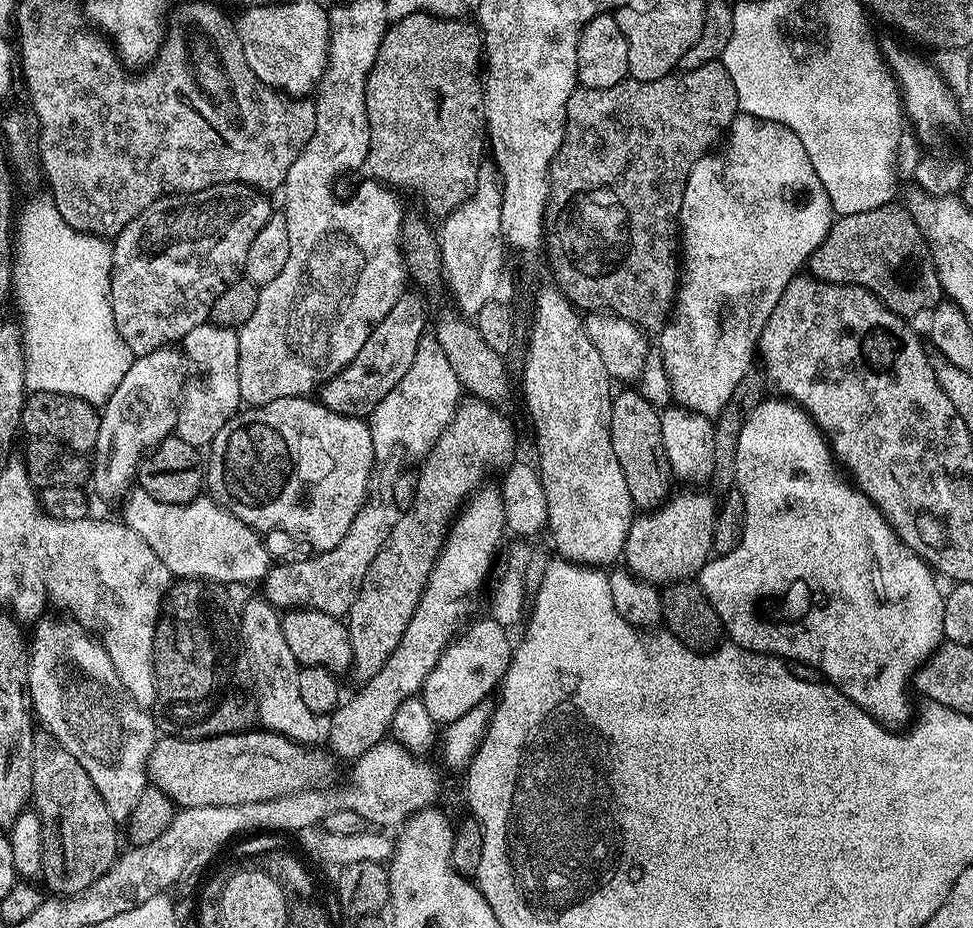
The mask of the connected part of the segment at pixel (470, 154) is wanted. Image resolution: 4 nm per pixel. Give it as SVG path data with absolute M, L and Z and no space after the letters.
M425 12L391 21L378 46L366 84L370 146L364 168L385 185L397 189L414 188L429 208L439 214L453 212L476 189L482 167L480 159L484 152L486 156L482 83L484 41L479 27L466 21L464 18L447 20Z

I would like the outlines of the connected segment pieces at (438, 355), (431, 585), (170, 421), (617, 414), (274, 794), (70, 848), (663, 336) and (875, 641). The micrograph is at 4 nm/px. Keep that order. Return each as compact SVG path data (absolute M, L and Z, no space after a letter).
M435 335L421 336L410 370L406 370L406 374L402 374L402 382L398 382L398 386L394 386L394 390L382 398L382 402L378 402L367 421L373 446L372 469L365 502L358 510L350 530L340 544L328 552L316 552L309 560L292 560L277 568L276 565L269 567L262 580L263 595L269 604L280 610L312 608L331 616L347 617L356 595L360 593L370 562L388 541L396 524L398 507L392 487L396 484L396 475L404 468L408 448L427 449L436 440L441 427L451 420L461 399L458 374L450 370L450 362L446 362L442 346L436 341Z
M493 489L483 492L481 491L452 521L444 547L440 549L440 556L424 587L422 598L410 618L410 626L406 626L406 634L402 634L402 642L398 642L394 654L384 663L382 670L378 670L376 676L369 676L363 681L364 685L361 686L357 696L352 696L349 700L347 697L346 702L341 703L340 707L331 713L330 719L327 721L327 725L332 730L331 743L336 745L336 755L345 761L356 761L366 750L370 750L370 746L380 743L389 735L392 719L401 701L407 697L415 697L419 693L420 689L424 687L426 674L430 674L430 670L436 665L438 658L444 653L444 649L457 635L456 619L459 618L460 611L464 608L464 599L472 595L476 587L483 582L484 575L487 574L492 564L492 554L495 552L500 538L506 534L503 500L499 491Z
M166 347L147 352L145 356L136 356L126 370L126 378L118 382L114 394L110 394L108 401L102 406L98 442L90 460L90 484L91 487L96 487L97 494L104 500L119 501L133 487L140 471L140 461L167 436L173 435L176 427L176 410L182 391L182 356L179 351L172 351L176 350Z
M617 391L612 397L612 413L610 414L610 442L614 442L614 454L618 458L618 466L622 466L622 478L626 478L626 490L630 490L633 505L640 510L656 510L669 499L673 491L674 477L670 470L670 462L666 458L666 446L662 446L662 422L660 412L639 391Z
M256 730L252 736L229 737L222 740L185 743L182 736L161 735L148 751L146 776L151 787L162 790L180 808L198 806L236 806L258 800L276 800L289 792L305 787L301 781L305 761L300 750L288 741L268 735L266 730Z
M40 730L32 738L32 798L31 807L36 817L42 822L42 866L44 867L43 883L52 887L53 893L61 896L75 896L97 880L103 872L115 862L118 855L116 848L117 817L110 814L102 794L90 782L90 774L61 746L53 740L46 730Z
M738 114L732 119L732 127L728 129L723 144L724 149L721 152L712 150L700 156L698 162L694 162L688 175L686 190L682 194L680 231L678 233L679 239L682 241L682 279L678 284L674 307L667 317L666 323L658 332L660 335L658 351L664 363L666 378L670 382L672 400L681 408L688 408L691 412L697 412L709 418L715 418L718 415L722 406L726 406L726 402L730 402L730 394L734 394L734 386L738 386L738 382L742 382L742 378L747 372L753 371L760 335L774 306L778 306L778 298L782 298L788 283L803 269L800 267L803 264L805 267L811 261L814 250L820 248L820 243L826 238L834 219L830 198L826 194L818 174L814 174L814 166L810 166L810 154L806 154L806 146L802 146L802 141L799 140L798 134L794 134L794 130L773 120Z
M784 398L761 400L760 405L746 418L742 426L742 434L738 434L735 487L740 489L746 502L740 545L730 550L728 556L716 556L709 559L700 571L698 583L708 601L714 606L727 639L737 648L745 648L751 652L763 652L784 660L797 659L800 662L809 663L810 666L820 671L821 677L827 683L833 684L842 694L846 694L850 702L854 702L866 714L873 716L879 724L904 726L914 716L914 708L912 712L912 704L908 701L908 688L910 692L910 685L920 665L930 659L944 640L942 618L944 617L945 593L940 592L939 586L936 585L937 577L933 569L929 568L928 561L920 559L911 548L907 548L899 540L896 533L892 531L892 527L889 526L887 518L876 509L876 503L866 498L866 494L849 483L847 479L840 480L839 475L841 476L841 473L834 467L832 450L824 433L817 428L816 423L808 417L808 413L803 408Z

